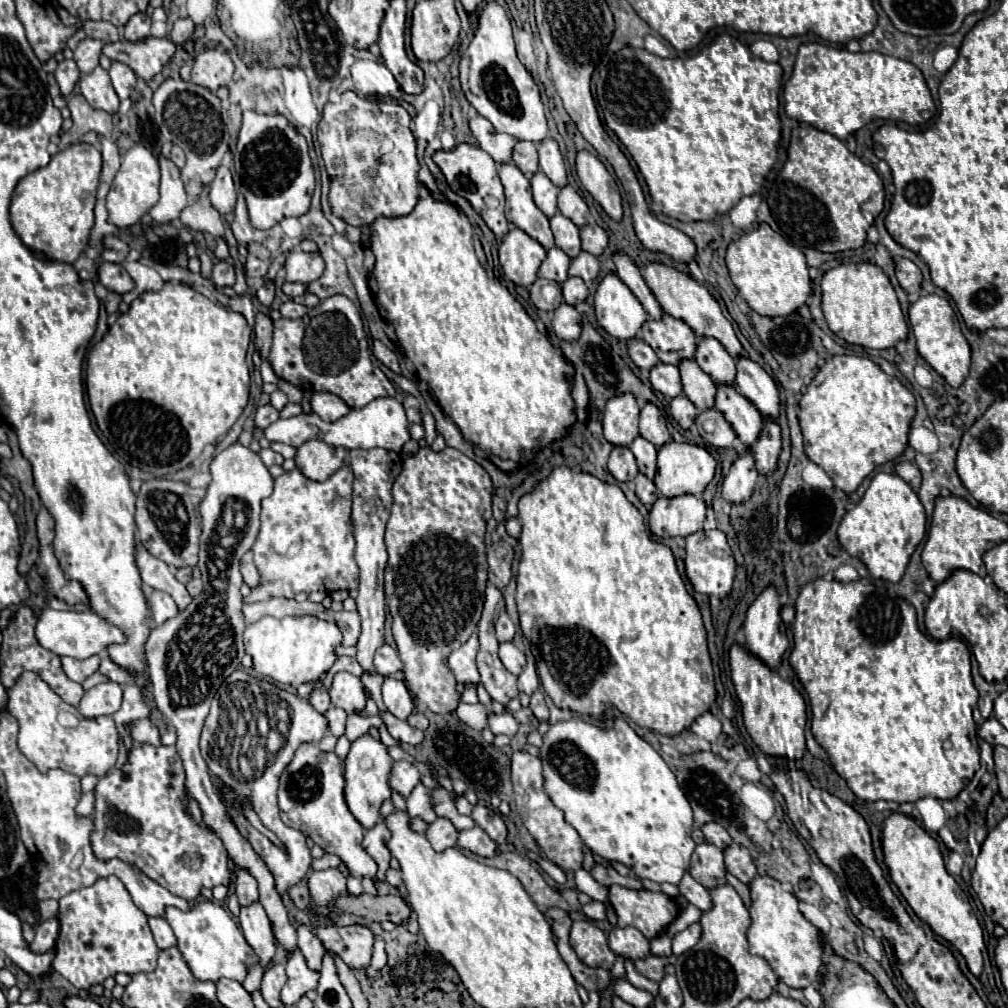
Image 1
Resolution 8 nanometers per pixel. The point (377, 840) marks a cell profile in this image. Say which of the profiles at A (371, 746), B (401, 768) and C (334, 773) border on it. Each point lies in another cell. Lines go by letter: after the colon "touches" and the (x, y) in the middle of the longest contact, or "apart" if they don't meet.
A: touches (373, 825)
B: apart
C: touches (369, 855)

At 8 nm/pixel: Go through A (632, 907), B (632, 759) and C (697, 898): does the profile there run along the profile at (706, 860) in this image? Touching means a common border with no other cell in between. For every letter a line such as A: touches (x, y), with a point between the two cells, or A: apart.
A: apart
B: touches (690, 858)
C: touches (698, 881)

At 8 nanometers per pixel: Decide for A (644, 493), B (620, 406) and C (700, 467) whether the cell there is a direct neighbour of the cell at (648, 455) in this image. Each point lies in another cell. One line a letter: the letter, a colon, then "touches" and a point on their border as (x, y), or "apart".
A: touches (646, 475)
B: touches (633, 439)
C: touches (656, 463)

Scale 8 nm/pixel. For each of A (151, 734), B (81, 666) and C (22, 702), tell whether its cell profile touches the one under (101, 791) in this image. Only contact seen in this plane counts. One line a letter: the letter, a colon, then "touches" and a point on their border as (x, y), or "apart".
A: touches (151, 745)
B: apart
C: touches (106, 771)

